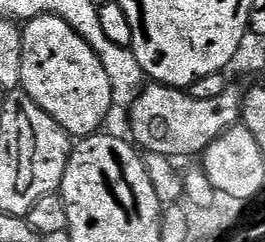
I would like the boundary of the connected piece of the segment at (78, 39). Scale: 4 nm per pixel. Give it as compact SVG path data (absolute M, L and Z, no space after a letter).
M36 16L36 18L28 21L28 23L24 25L21 37L23 38L23 74L21 75L21 88L23 91L29 95L64 132L68 132L70 137L84 138L94 135L94 133L100 129L97 127L108 118L109 111L114 111L115 108L111 78L107 78L107 70L103 70L103 62L99 62L95 50L91 50L91 46L87 46L85 39L79 34L75 34L75 30L71 30L71 26L67 26L67 22L63 22L63 18L59 18L58 16Z

